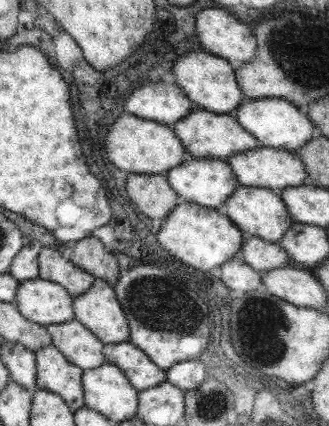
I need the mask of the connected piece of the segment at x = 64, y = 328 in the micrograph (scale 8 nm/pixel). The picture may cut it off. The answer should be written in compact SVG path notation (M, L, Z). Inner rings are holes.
M75 319L64 323L47 324L50 342L62 356L82 370L98 368L105 362L101 353L103 344Z

